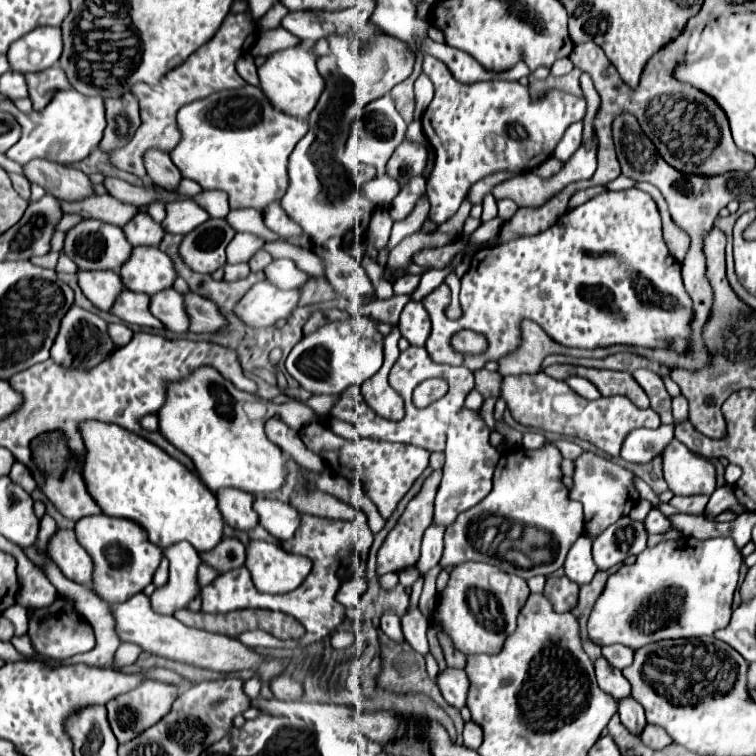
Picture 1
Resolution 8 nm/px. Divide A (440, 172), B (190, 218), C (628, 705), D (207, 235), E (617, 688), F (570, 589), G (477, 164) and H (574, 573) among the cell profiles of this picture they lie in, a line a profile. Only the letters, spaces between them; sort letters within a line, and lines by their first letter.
A G
B
C
D
E
F
H

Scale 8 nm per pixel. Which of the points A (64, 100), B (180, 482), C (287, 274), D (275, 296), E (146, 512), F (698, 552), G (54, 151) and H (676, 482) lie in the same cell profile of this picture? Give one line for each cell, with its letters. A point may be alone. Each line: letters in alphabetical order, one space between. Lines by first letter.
A G
B E
C
D
F
H

